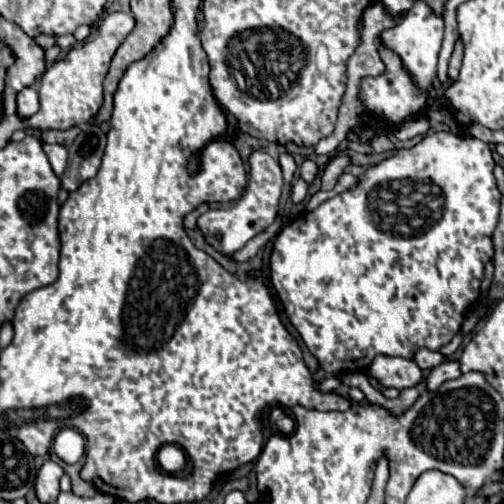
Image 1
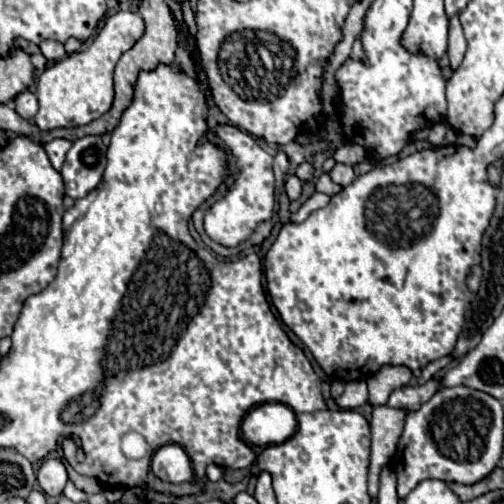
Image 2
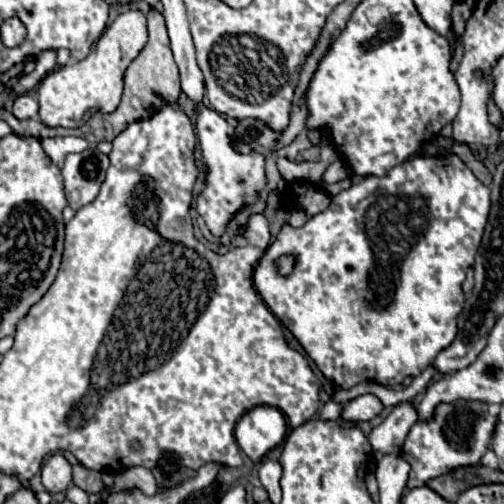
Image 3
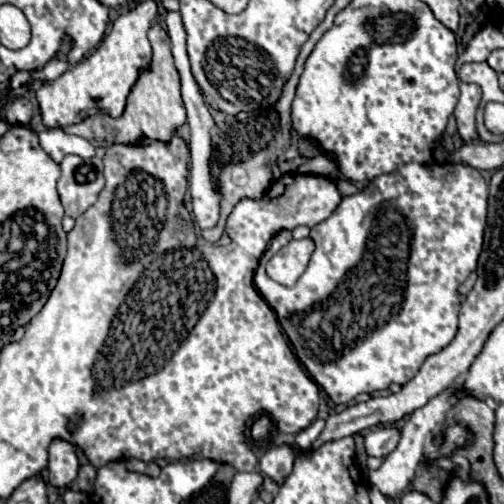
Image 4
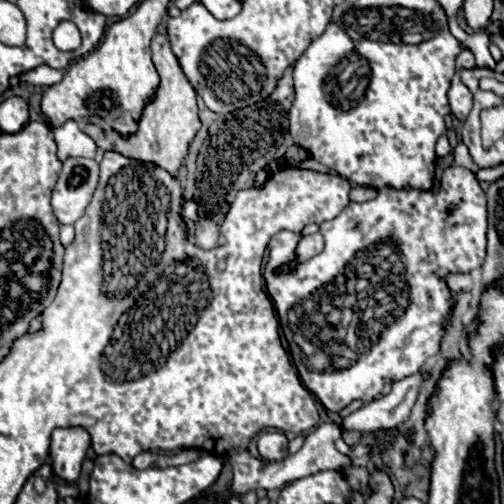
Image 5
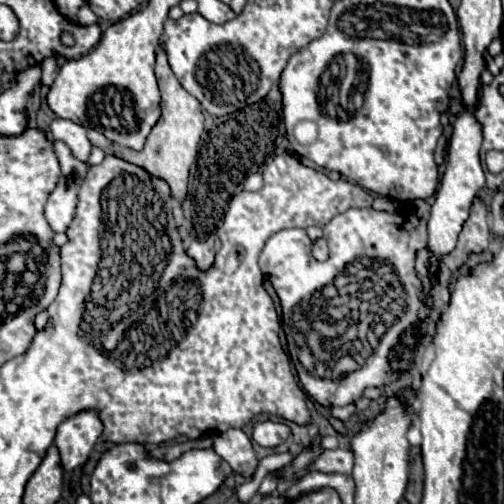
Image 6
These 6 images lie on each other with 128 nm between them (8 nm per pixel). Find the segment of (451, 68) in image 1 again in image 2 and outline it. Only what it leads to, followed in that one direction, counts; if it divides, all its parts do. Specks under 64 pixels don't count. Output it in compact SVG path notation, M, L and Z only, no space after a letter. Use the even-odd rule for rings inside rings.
M458 16L450 18L450 38L448 38L448 58L450 58L450 68L456 70L464 58L466 52L466 38L460 26Z

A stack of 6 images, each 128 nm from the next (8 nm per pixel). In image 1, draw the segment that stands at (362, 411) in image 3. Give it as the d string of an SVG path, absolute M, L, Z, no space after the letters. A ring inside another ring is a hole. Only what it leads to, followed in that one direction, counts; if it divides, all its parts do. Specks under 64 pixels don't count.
M376 356L370 364L370 372L386 388L394 386L398 390L412 388L412 384L422 380L422 370L412 360L398 356Z

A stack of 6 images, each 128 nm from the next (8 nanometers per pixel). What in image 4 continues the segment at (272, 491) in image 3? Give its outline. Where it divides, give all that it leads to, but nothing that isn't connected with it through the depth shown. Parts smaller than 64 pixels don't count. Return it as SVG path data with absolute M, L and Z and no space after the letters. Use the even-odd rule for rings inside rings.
M272 446L260 458L262 474L272 478L278 486L290 476L292 464L294 464L294 448L290 446Z

